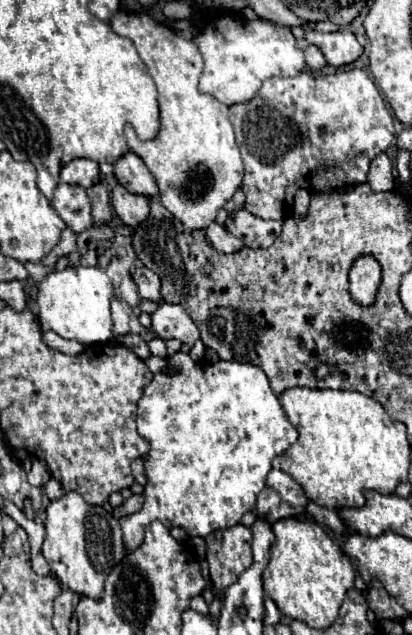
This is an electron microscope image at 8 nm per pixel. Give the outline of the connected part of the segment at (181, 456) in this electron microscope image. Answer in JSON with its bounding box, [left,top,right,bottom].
[118,352,298,552]

